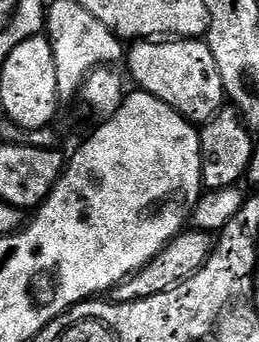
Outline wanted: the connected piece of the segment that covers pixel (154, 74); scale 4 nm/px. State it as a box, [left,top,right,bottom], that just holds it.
[127,38,226,125]

